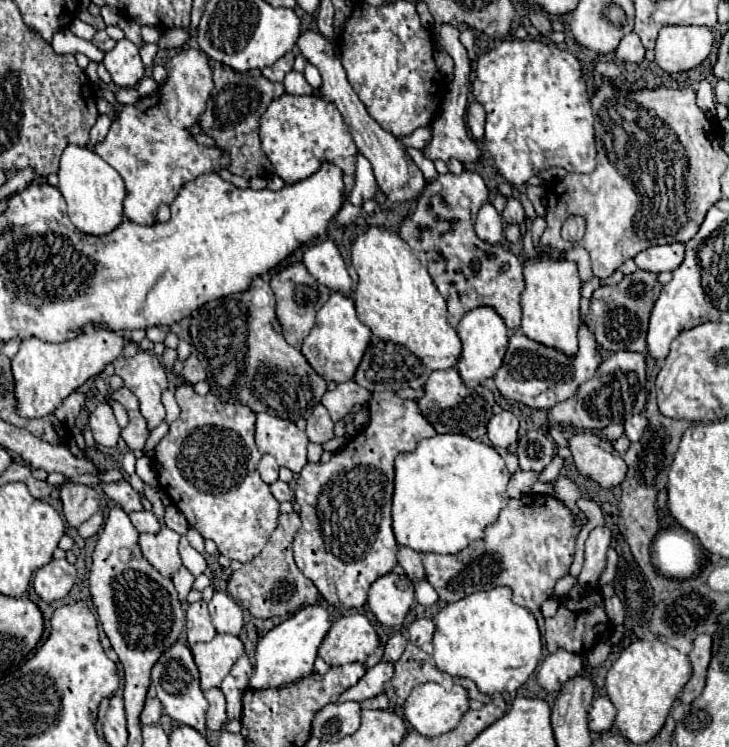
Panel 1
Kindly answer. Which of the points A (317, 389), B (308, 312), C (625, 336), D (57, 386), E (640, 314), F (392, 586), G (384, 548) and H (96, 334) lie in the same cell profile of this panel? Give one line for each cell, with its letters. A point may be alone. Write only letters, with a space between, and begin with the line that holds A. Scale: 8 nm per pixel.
A
B
C E
D H
F
G

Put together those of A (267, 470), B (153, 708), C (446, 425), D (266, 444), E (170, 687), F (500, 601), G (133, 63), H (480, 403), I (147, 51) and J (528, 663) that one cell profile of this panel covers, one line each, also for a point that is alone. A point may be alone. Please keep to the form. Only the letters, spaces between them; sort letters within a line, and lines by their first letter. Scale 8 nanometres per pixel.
A
B
C H
D
E
F J
G
I

